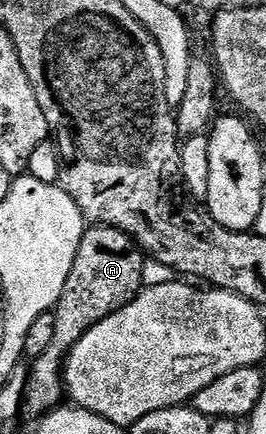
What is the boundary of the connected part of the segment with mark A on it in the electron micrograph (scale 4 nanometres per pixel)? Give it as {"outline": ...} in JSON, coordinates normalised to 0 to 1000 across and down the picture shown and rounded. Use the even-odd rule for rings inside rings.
{"outline":[[[395,521],[327,523],[308,544],[301,576],[286,585],[286,604],[271,604],[271,622],[256,631],[256,650],[241,650],[241,668],[199,712],[207,728],[207,770],[192,795],[124,823],[128,841],[109,841],[98,871],[98,896],[83,910],[86,961],[139,963],[199,949],[241,922],[241,841],[248,818],[391,733],[406,733],[436,714],[451,714],[481,696],[496,696],[534,671],[534,611],[541,583],[504,551],[447,525]]]}

